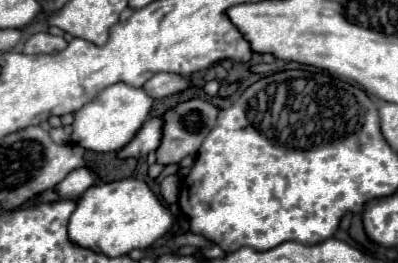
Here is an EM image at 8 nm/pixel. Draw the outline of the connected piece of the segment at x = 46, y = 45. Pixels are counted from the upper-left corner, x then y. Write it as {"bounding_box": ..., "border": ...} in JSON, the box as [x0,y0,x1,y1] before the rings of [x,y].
{"bounding_box":[23,33,67,55],"border":[[[35,33],[25,41],[23,53],[27,53],[27,55],[55,53],[55,51],[61,51],[65,47],[67,47],[67,43],[65,43],[63,37],[55,37],[55,35],[49,35],[49,33]]]}

